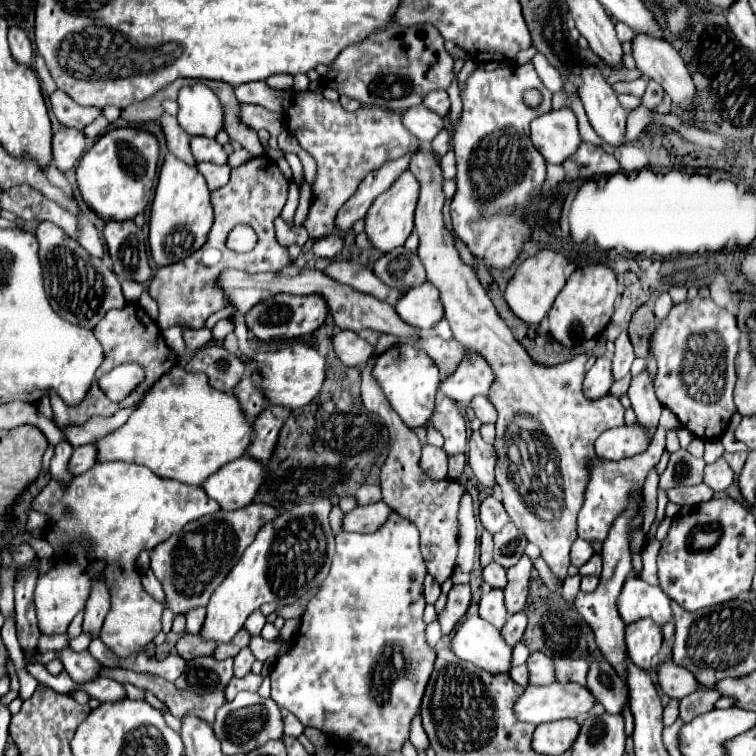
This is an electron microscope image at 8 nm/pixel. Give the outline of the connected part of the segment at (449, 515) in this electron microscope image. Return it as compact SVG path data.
M374 354L374 358L362 368L362 402L370 412L382 418L382 422L388 428L388 436L390 436L388 458L380 472L382 500L394 512L400 512L404 518L416 524L416 528L420 530L420 548L422 548L424 562L428 566L428 574L432 574L434 580L442 584L454 572L454 562L458 554L458 516L456 514L458 514L458 504L460 504L464 486L450 478L432 480L428 474L424 474L424 470L420 468L422 444L418 436L410 428L404 426L400 416L390 408L388 400L380 392L380 386L372 380L372 364L376 356L378 354Z

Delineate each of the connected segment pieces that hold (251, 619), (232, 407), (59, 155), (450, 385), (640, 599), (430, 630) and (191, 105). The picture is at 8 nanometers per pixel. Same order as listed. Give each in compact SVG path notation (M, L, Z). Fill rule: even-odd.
M256 610L256 612L252 612L252 614L248 616L248 620L246 620L244 628L246 628L252 636L256 636L256 634L260 634L260 630L262 630L262 626L264 626L264 624L266 624L264 614L262 614L260 610Z
M176 366L168 376L162 376L144 396L142 404L130 414L124 426L112 430L110 434L96 438L96 462L134 462L148 466L156 476L178 480L184 484L200 486L212 472L220 466L244 456L244 448L248 448L248 440L252 438L252 424L244 418L238 400L232 394L216 392L208 388L208 378L200 374L186 372L184 368Z
M64 128L54 134L52 138L52 154L54 154L54 166L60 172L70 170L86 152L86 136L82 130L76 128Z
M472 354L472 356L466 356L458 366L458 370L442 382L440 390L452 400L468 404L478 394L488 396L494 380L496 376L488 366L488 362L482 356Z
M634 576L626 578L616 606L624 624L632 624L650 616L656 620L656 624L662 626L672 618L670 598L664 594L664 590L660 586L650 586Z
M434 620L432 624L426 626L426 642L428 642L430 648L434 648L434 646L440 642L440 638L442 638L442 634L440 634L440 624L438 624L438 620Z
M202 82L182 86L178 92L178 124L190 136L214 138L222 128L222 106L216 94Z

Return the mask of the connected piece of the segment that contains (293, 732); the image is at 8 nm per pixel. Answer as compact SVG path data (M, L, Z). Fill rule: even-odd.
M282 710L282 718L284 718L284 734L288 734L288 736L300 736L304 732L304 724L294 714Z

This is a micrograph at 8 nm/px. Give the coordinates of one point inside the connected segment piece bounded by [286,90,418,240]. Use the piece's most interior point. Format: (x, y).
(346, 145)

